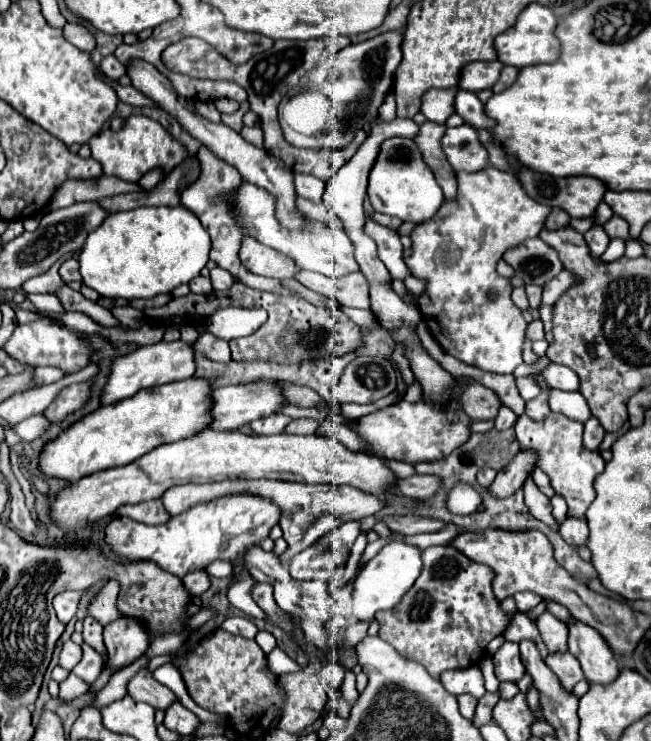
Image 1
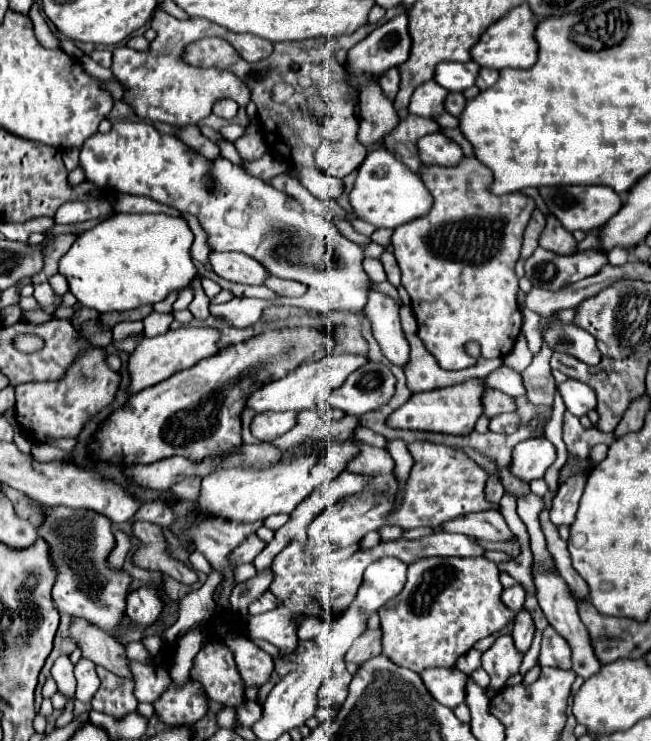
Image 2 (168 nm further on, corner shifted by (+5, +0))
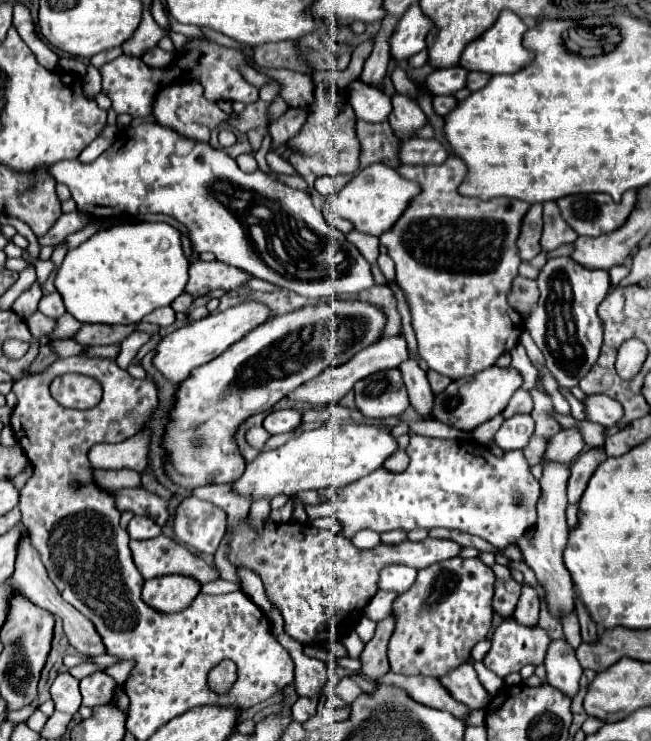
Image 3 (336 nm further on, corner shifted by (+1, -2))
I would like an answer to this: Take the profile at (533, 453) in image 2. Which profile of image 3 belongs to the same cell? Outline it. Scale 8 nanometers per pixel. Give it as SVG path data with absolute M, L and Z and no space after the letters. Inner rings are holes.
M573 426L573 428L557 432L555 436L551 436L547 440L547 450L545 450L543 458L553 460L553 462L569 464L569 462L575 462L575 458L579 456L579 452L583 448L585 448L583 436L581 436L579 428Z

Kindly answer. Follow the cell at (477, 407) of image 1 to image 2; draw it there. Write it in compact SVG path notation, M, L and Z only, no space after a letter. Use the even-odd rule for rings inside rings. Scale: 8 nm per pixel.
M491 388L483 392L483 414L487 418L493 418L503 412L513 412L513 410L515 410L515 400L511 396L503 394L501 390L491 390Z

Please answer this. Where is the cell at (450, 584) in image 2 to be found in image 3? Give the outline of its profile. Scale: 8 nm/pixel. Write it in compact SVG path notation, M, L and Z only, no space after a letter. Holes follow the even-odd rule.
M451 558L443 560L437 564L431 564L423 570L419 570L419 576L415 584L401 594L395 604L393 612L397 616L397 626L395 632L389 640L389 664L391 670L397 674L405 676L443 676L447 670L467 662L471 648L487 636L491 630L491 618L493 618L493 608L491 608L491 598L493 598L493 584L495 584L495 574L489 566L485 566L479 558Z

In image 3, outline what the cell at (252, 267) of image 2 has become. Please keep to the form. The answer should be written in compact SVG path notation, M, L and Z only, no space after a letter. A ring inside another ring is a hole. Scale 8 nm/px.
M195 260L189 266L189 282L185 286L185 292L191 298L199 298L205 296L211 290L223 288L223 290L237 290L241 286L245 286L245 282L251 276L247 276L247 272L237 270L229 264L223 264L219 260L215 262L203 262L203 260Z

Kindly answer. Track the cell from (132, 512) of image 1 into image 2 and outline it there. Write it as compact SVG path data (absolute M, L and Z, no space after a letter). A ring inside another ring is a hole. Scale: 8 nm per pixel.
M135 522L133 524L133 534L141 540L143 548L135 554L135 564L147 570L159 570L163 574L173 576L175 580L183 584L195 584L197 582L197 572L181 566L175 562L167 552L165 552L165 540L161 534L161 528L157 524L143 524Z

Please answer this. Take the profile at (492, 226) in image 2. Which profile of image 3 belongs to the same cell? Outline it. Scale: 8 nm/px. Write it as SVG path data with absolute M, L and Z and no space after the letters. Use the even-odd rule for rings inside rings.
M453 154L443 164L401 164L397 172L407 180L415 180L421 186L421 192L409 202L407 210L399 216L393 228L379 236L379 242L387 248L395 262L397 286L403 290L411 312L411 326L419 342L419 356L431 370L451 380L477 374L493 366L503 352L517 346L519 336L525 330L521 314L507 304L507 292L521 264L515 242L529 206L527 202L511 198L493 198L485 202L479 198L461 196L457 188L463 182L467 168Z

